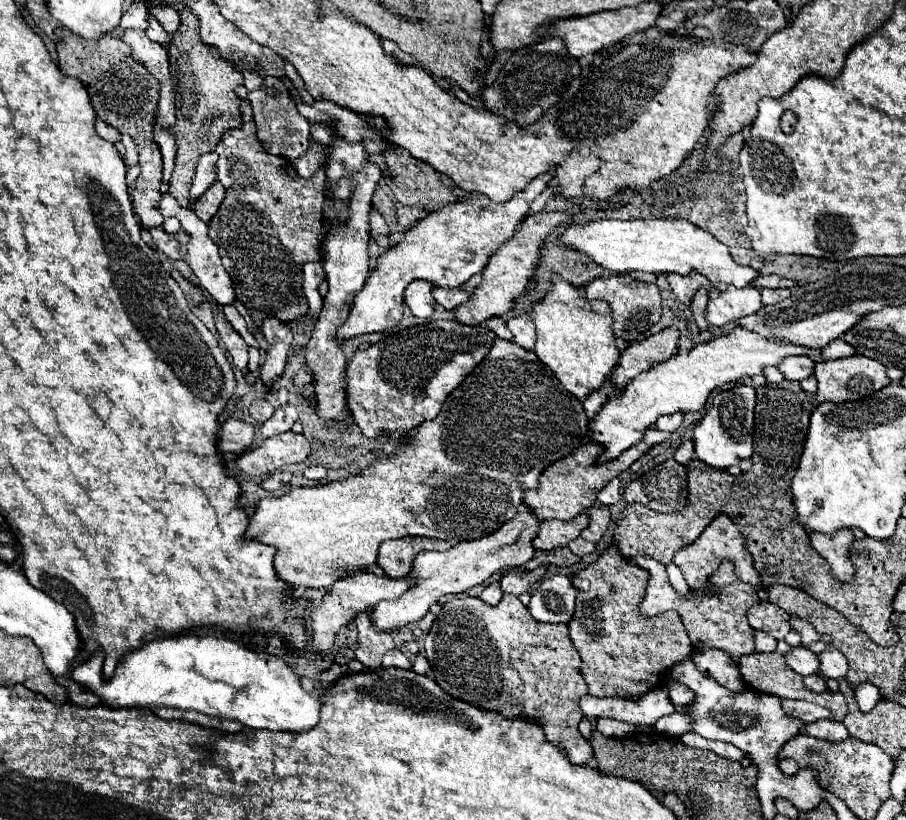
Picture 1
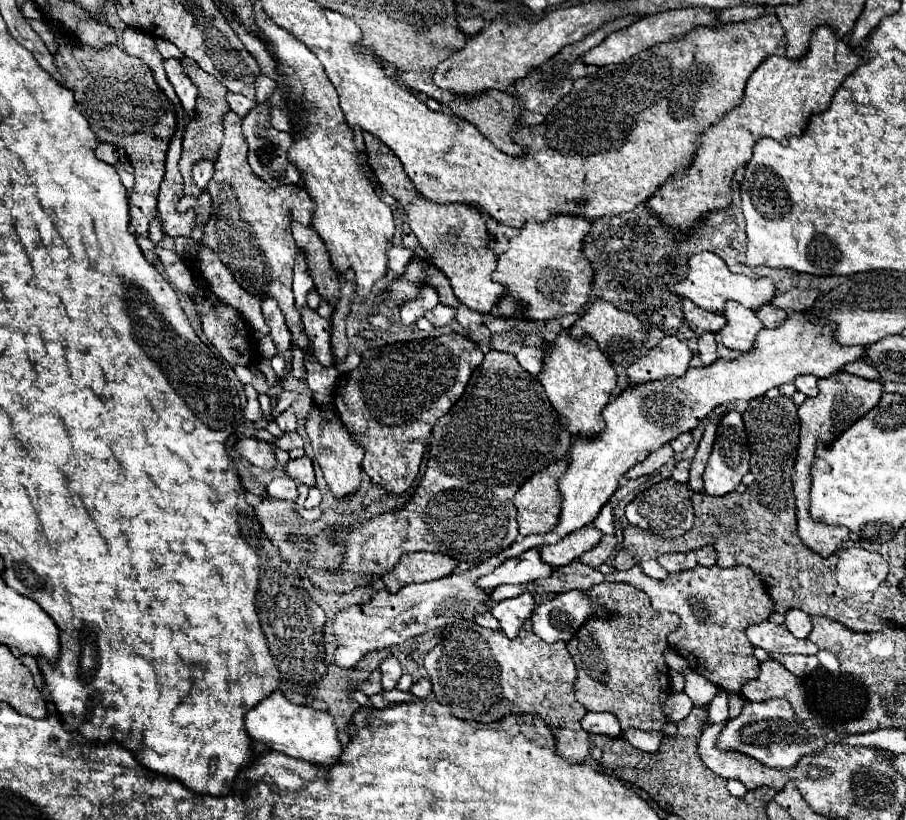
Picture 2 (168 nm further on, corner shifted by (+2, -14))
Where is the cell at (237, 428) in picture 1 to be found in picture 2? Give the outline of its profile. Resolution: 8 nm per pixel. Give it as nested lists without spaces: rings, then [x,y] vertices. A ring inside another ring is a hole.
[[[242,439],[236,443],[234,449],[236,449],[236,453],[246,457],[256,467],[262,467],[262,469],[274,469],[276,467],[276,451],[266,441]]]

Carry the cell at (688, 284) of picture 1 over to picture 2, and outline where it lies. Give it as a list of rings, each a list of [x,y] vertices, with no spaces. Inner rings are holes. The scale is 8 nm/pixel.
[[[684,299],[684,301],[682,301],[682,309],[684,309],[684,319],[686,319],[688,327],[690,327],[696,335],[718,333],[718,331],[726,325],[726,317],[724,317],[724,315],[702,311],[702,309],[700,309],[698,305],[694,305],[690,299]]]

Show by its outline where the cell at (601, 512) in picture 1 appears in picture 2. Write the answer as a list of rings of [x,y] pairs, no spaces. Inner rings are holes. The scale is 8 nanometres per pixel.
[[[604,535],[602,541],[598,543],[598,547],[590,549],[588,553],[584,553],[584,555],[580,557],[580,563],[588,565],[588,567],[592,567],[592,569],[598,569],[602,563],[608,561],[608,557],[612,555],[616,543],[618,543],[618,541],[616,541],[614,535]]]

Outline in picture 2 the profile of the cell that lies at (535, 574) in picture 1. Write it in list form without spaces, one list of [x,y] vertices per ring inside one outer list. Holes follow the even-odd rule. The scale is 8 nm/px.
[[[522,593],[514,599],[496,603],[492,607],[492,615],[500,621],[500,631],[504,635],[508,635],[508,639],[514,639],[518,635],[518,631],[522,629],[524,621],[528,621],[532,617],[534,607],[536,607],[534,597],[530,593]]]

